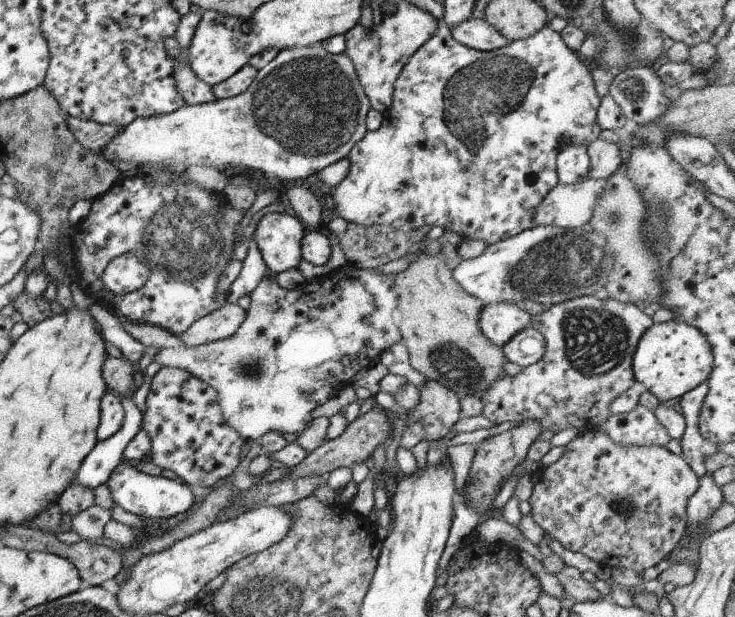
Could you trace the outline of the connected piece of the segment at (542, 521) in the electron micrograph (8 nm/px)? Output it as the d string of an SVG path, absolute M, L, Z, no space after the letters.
M602 428L586 431L585 433L579 434L572 443L566 444L563 449L564 453L562 458L555 464L543 468L542 474L538 476L538 482L534 485L529 485L528 502L532 506L530 516L544 533L556 546L561 546L565 550L571 552L578 552L596 560L597 564L608 564L608 558L622 558L622 566L626 568L632 568L637 572L642 572L651 567L656 567L664 558L669 556L678 545L678 542L682 540L683 536L686 536L684 530L686 530L686 508L688 507L688 500L696 493L699 488L699 478L694 473L694 470L683 460L681 455L676 455L667 450L662 446L623 446L612 442L608 438L608 434L604 432Z

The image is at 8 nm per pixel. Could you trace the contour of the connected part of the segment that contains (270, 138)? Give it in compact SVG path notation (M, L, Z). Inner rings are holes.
M318 43L307 47L292 47L278 51L277 56L257 72L254 82L242 94L233 96L232 98L216 99L214 102L201 105L186 104L178 110L162 114L162 116L138 117L135 121L128 123L118 134L112 136L109 144L106 143L104 149L109 149L112 152L112 160L110 162L116 168L128 174L139 166L144 165L161 165L172 170L178 164L186 167L192 165L199 168L210 167L218 170L241 166L250 170L257 170L262 175L275 177L284 182L302 180L305 183L311 183L321 170L324 170L332 163L348 157L353 146L364 138L364 135L368 132L366 130L366 114L368 114L370 109L369 98L362 88L352 59L345 52L337 55L329 53L325 48L322 48L321 43Z

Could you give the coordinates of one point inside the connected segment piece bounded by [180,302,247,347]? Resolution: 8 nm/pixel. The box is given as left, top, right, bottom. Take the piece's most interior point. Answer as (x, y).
(221, 323)

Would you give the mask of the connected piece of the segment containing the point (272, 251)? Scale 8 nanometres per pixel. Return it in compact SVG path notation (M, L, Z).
M271 212L258 220L254 238L268 268L276 274L296 269L301 256L301 240L308 229L297 216Z

